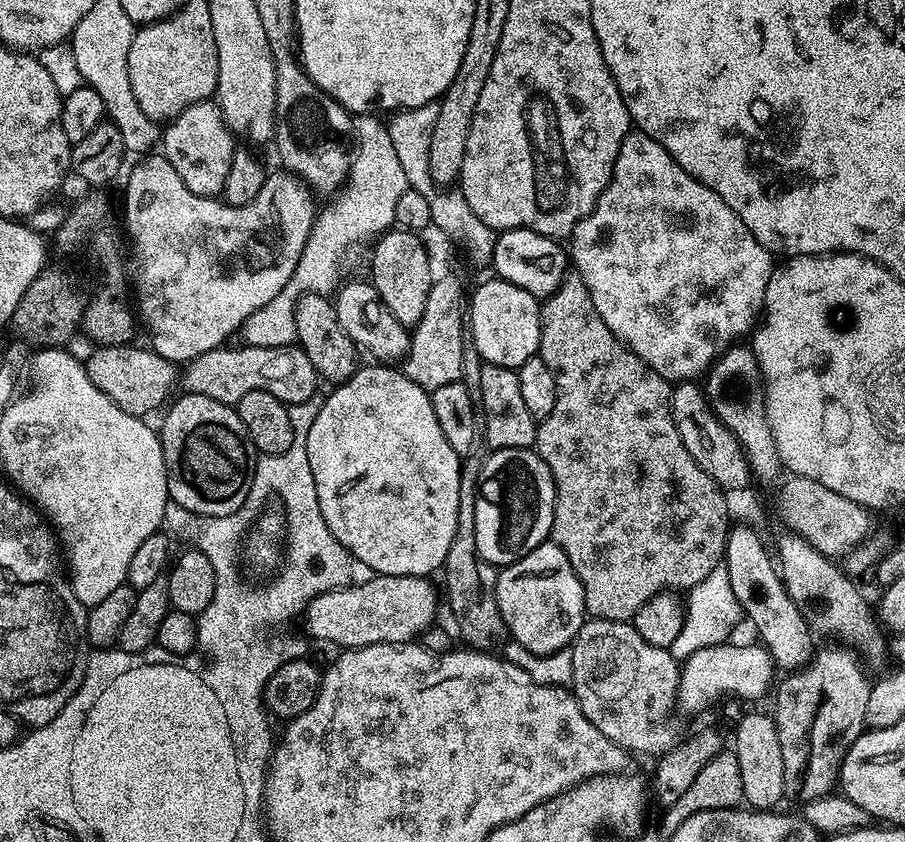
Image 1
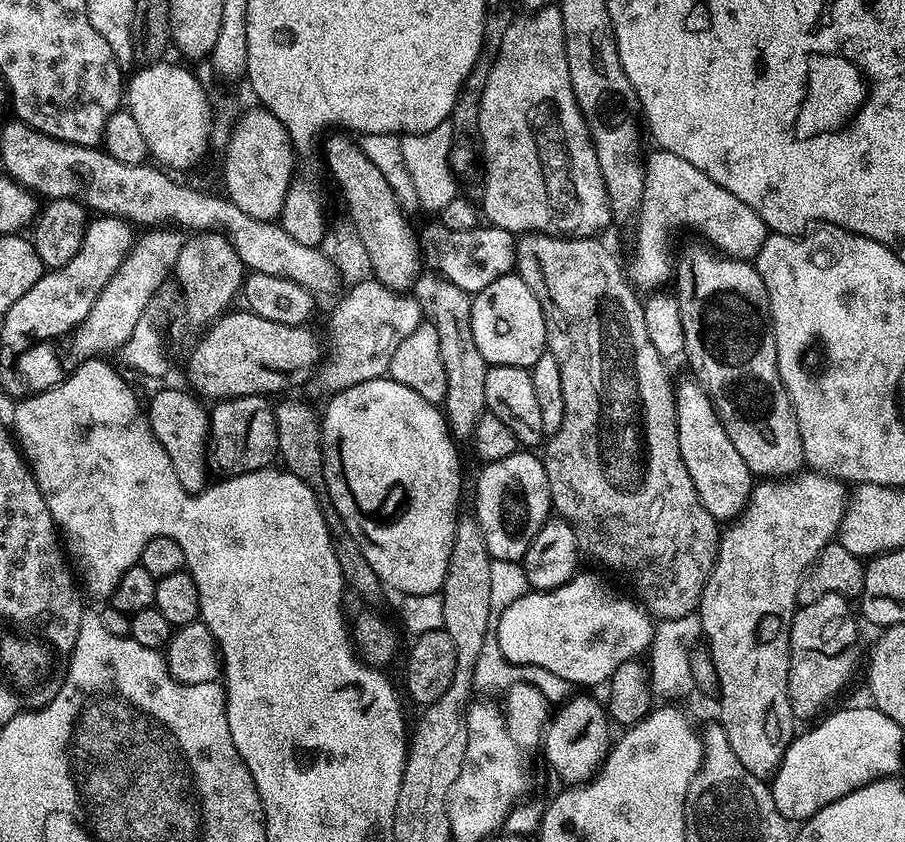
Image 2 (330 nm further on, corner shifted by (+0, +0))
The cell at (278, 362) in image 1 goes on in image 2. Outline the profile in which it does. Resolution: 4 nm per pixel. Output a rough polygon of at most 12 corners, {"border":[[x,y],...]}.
{"border":[[375,278],[332,312],[337,389],[381,379],[422,323]]}

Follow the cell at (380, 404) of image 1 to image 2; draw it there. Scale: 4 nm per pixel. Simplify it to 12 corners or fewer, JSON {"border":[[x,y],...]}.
{"border":[[391,378],[322,412],[326,496],[385,589],[439,593],[460,456]]}

